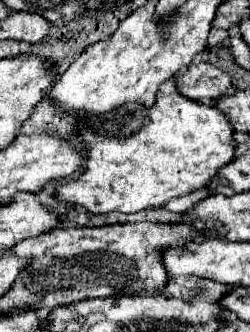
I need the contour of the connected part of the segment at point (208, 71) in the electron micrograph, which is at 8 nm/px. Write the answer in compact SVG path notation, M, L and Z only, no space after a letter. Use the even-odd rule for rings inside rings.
M207 47L194 57L186 72L174 76L174 86L178 94L196 102L214 102L232 88L230 76L210 63Z

